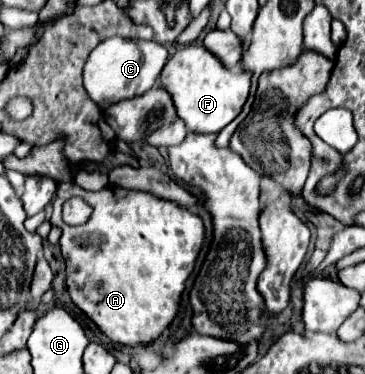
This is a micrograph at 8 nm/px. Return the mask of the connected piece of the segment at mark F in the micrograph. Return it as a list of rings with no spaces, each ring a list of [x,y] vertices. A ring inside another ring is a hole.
[[[195,44],[181,46],[167,60],[161,80],[163,88],[173,96],[177,116],[185,122],[189,132],[199,134],[217,134],[223,130],[241,112],[251,88],[251,72],[243,68],[239,68],[239,72],[225,68],[215,54],[211,54],[205,46]]]

